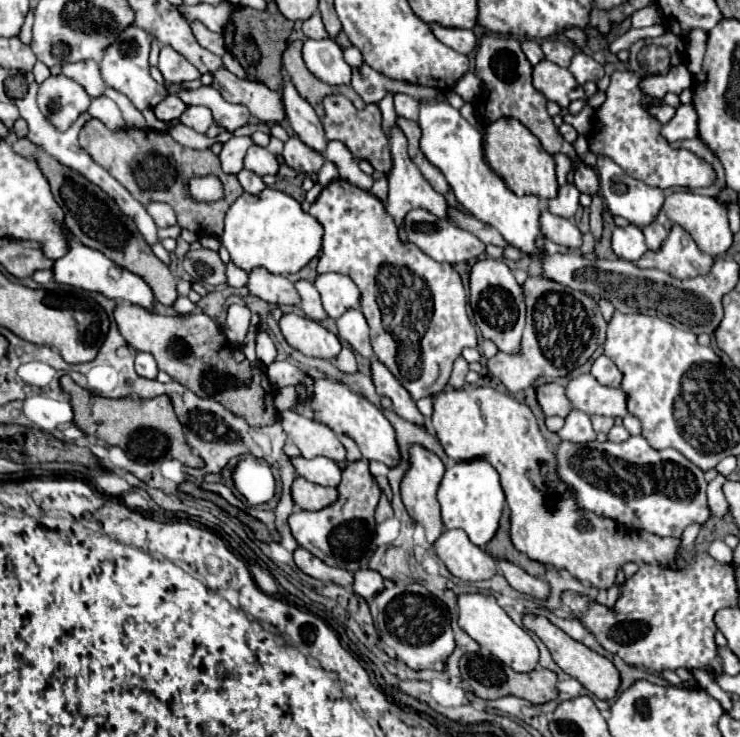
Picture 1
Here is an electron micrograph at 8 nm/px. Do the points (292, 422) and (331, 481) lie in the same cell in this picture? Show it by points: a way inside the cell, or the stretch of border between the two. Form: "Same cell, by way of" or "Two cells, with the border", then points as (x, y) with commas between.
Two cells, with the border (302, 456), (305, 457), (305, 459), (314, 459), (318, 456), (328, 457), (329, 459), (332, 459), (333, 461), (336, 461), (340, 464)

